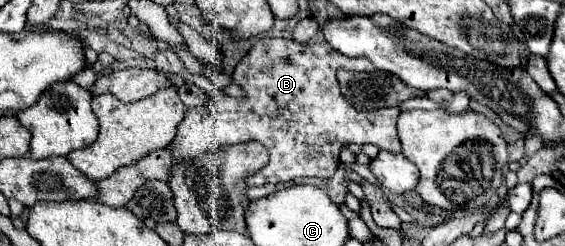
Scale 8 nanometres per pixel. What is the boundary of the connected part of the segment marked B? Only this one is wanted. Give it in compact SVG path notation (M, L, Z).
M270 37L256 41L254 47L248 51L248 55L236 65L236 83L244 89L244 95L234 99L228 97L226 93L212 93L212 95L208 93L210 103L186 111L184 123L178 125L178 133L168 147L150 151L150 155L146 155L138 163L126 165L118 169L112 177L98 181L100 187L98 201L112 207L124 207L132 199L136 189L142 187L142 183L150 179L168 181L168 175L172 175L172 169L180 161L194 161L216 147L230 147L248 141L262 143L270 153L270 161L266 163L266 167L260 169L260 173L246 177L246 185L250 187L278 185L286 181L296 181L298 177L332 177L338 168L338 155L344 143L356 143L356 145L370 143L376 145L378 149L400 153L402 147L398 143L398 131L396 131L396 119L400 115L398 107L380 109L380 111L356 111L340 93L340 83L336 77L338 69L358 71L360 69L358 63L370 63L370 61L364 57L350 59L340 51L332 51L328 43L296 43L290 39L270 39Z

